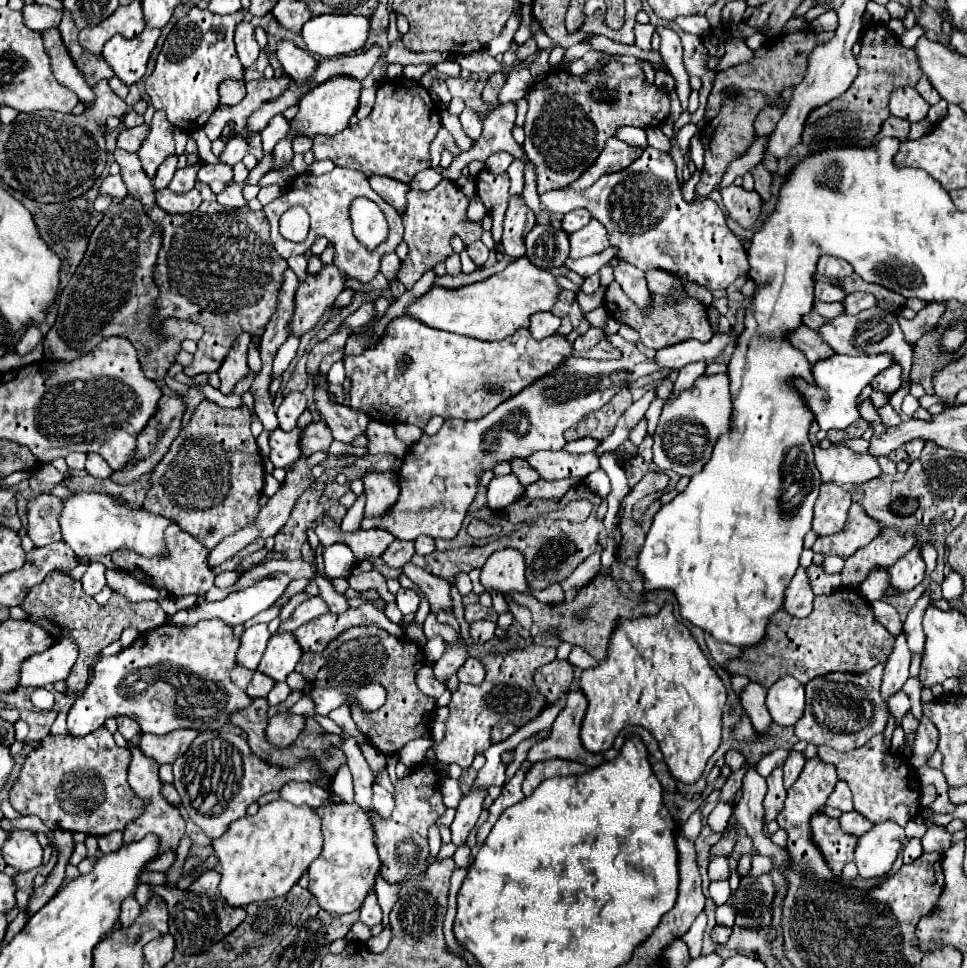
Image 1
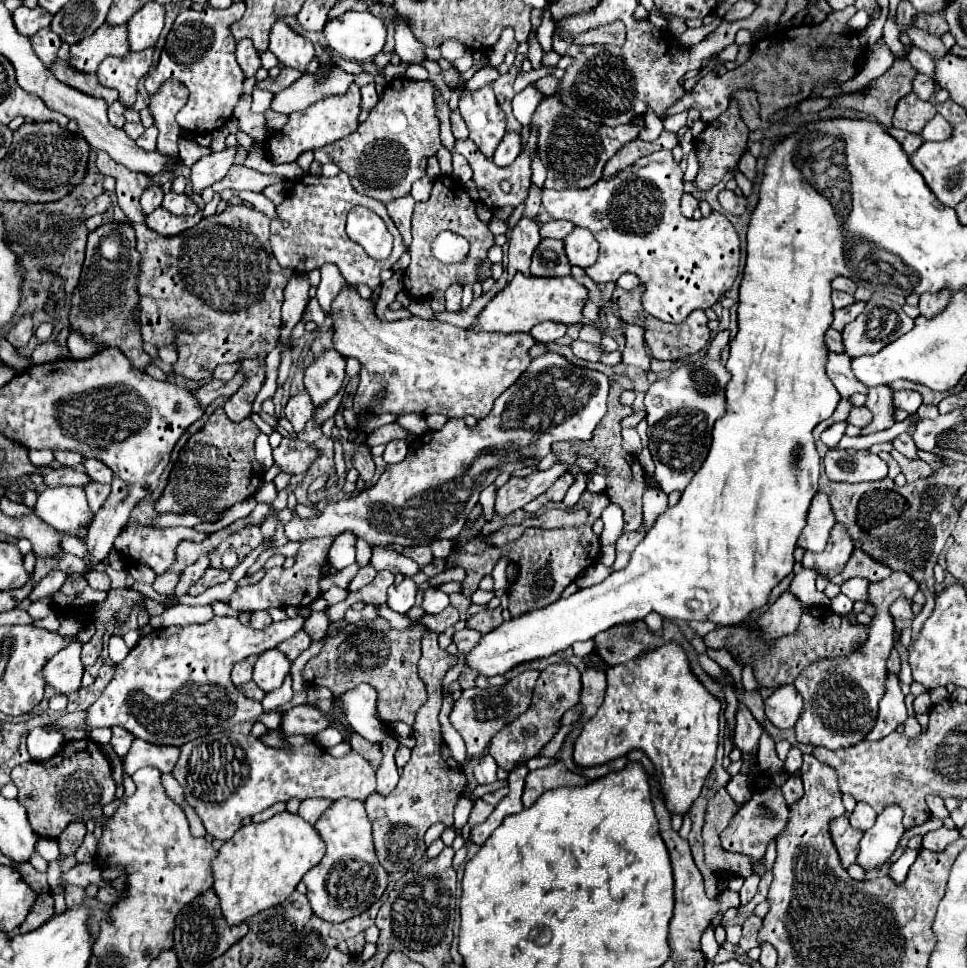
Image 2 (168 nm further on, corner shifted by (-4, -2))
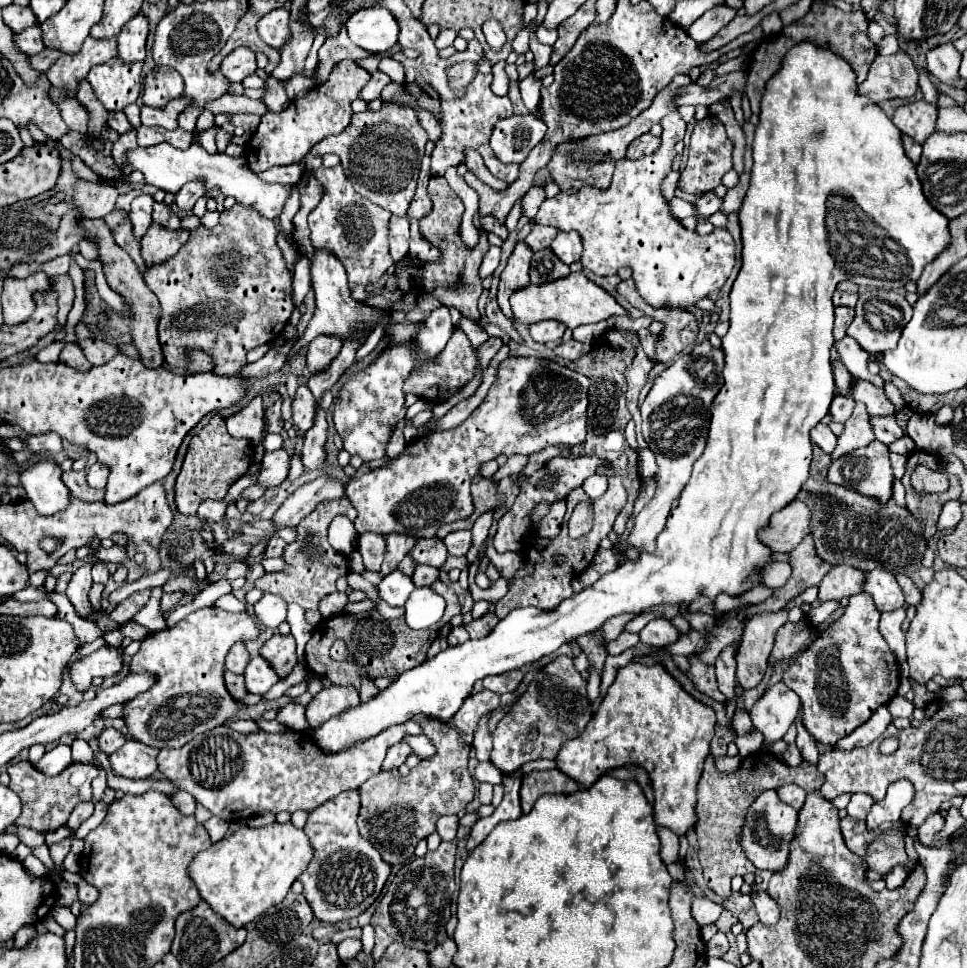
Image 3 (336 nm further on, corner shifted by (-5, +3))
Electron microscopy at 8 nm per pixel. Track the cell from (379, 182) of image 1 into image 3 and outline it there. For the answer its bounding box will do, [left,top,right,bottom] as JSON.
[390,215,410,263]

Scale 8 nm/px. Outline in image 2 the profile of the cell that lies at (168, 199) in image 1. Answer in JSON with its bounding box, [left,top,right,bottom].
[145,206,201,238]

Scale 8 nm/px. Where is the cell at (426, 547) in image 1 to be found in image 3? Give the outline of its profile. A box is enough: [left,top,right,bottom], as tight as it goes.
[442,531,472,555]

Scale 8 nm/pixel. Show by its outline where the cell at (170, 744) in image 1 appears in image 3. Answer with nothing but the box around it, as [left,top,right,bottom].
[110,739,160,779]

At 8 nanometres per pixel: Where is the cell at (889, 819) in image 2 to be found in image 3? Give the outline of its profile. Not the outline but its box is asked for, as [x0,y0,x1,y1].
[866,781,914,831]

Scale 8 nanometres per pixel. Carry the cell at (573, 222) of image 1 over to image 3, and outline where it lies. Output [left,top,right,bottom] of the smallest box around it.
[524,225,560,251]

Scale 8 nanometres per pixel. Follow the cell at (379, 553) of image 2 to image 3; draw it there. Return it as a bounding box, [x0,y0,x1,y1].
[358,533,386,571]

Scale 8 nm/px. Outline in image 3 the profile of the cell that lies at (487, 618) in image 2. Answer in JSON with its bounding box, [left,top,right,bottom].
[466,613,500,639]

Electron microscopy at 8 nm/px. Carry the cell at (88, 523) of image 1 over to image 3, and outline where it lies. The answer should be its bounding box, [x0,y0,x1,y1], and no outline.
[22,461,72,515]

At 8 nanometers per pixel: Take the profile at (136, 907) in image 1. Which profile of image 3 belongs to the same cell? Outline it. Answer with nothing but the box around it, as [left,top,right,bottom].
[62,871,98,905]

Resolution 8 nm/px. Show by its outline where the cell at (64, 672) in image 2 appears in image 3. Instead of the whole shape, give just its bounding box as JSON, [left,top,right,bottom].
[70,647,122,691]

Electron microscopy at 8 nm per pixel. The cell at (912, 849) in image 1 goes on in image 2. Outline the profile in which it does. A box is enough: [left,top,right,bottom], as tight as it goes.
[889,848,917,884]

